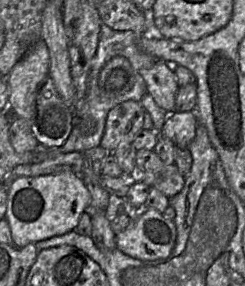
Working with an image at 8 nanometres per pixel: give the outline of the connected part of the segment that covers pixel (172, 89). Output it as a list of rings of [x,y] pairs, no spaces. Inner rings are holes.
[[[157,61],[150,69],[140,70],[139,74],[144,79],[149,93],[156,104],[168,113],[173,112],[179,85],[171,65]]]

